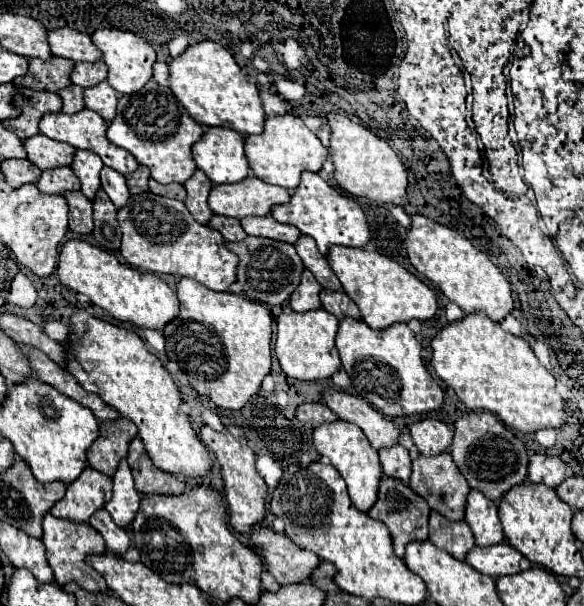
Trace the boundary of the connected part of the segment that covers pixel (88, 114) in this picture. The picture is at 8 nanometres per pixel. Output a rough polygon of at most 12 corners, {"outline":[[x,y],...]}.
{"outline":[[89,109],[45,113],[39,133],[97,153],[127,175],[135,157],[105,137],[107,123]]}

